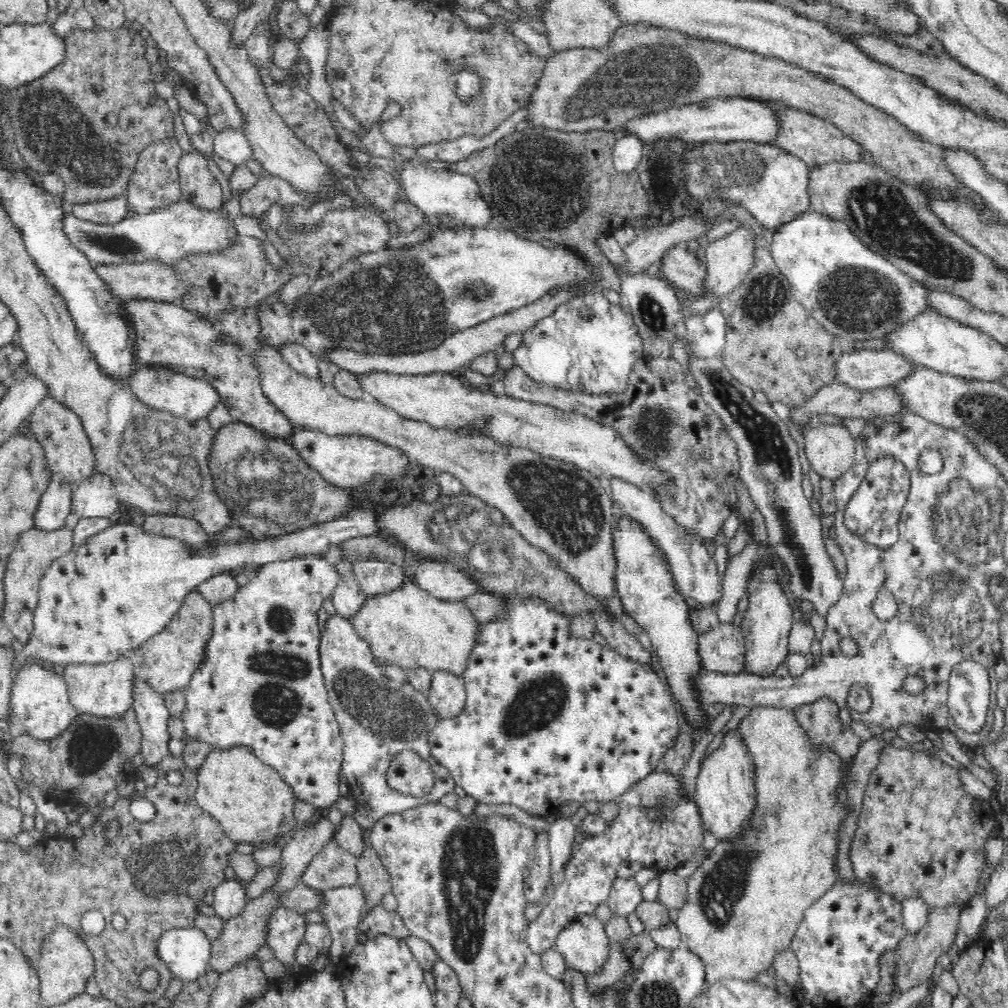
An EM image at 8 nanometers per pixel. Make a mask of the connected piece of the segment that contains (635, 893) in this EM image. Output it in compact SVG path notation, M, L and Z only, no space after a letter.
M634 877L613 879L612 890L608 896L607 905L613 915L632 914L643 901L640 883Z

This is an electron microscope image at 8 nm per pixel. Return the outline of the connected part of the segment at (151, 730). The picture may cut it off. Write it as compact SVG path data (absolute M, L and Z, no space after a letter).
M135 680L135 704L133 705L141 733L140 755L144 758L146 768L157 768L160 762L170 755L168 742L170 734L168 733L168 718L170 718L168 709L162 698L162 694L156 693L150 686Z

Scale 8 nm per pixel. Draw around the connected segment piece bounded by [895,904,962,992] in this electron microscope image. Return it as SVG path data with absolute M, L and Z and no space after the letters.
M957 904L938 905L931 907L926 924L914 934L907 933L902 940L900 951L896 953L896 985L898 991L910 990L922 983L928 983L932 978L936 966L936 959L940 957L948 947L955 942L956 933L959 931L960 914L962 907Z

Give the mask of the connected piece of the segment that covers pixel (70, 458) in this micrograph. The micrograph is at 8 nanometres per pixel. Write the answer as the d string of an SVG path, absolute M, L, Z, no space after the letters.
M51 395L32 412L31 432L42 443L49 469L68 483L79 484L96 472L95 454L90 439L82 426L82 419L73 409L53 399Z

